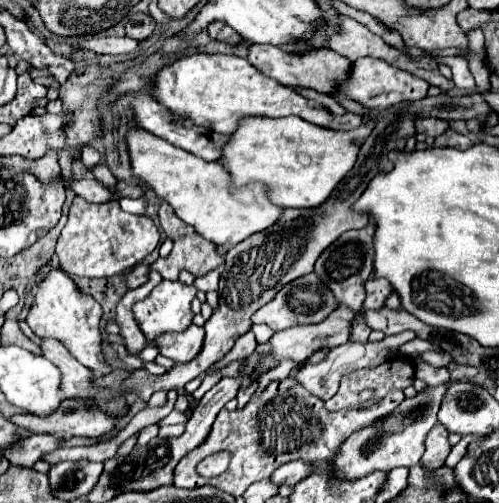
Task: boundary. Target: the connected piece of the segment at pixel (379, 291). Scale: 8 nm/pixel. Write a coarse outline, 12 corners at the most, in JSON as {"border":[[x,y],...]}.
{"border":[[385,279],[365,283],[365,309],[385,307],[391,287]]}

